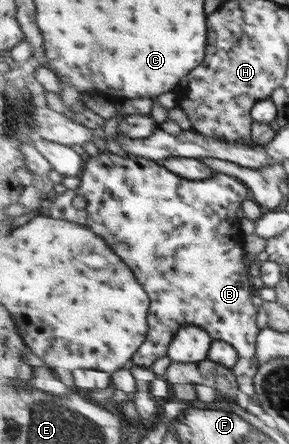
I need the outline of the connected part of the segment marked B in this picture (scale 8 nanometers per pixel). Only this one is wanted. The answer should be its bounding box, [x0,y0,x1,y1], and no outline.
[50,152,260,398]

